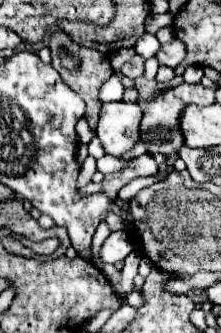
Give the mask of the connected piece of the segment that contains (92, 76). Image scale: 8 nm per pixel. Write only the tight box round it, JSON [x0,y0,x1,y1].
[53,43,113,129]

